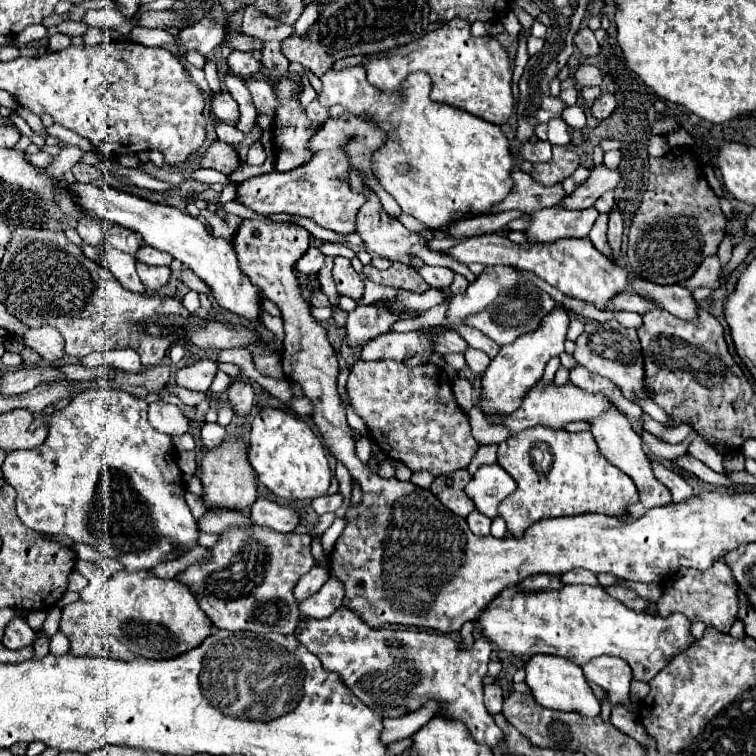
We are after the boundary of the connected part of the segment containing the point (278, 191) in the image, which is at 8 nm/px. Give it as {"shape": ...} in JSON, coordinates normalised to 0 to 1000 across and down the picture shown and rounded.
{"shape":[[[455,148],[447,156],[431,159],[410,183],[410,201],[415,201],[415,206],[405,217],[384,228],[357,228],[320,241],[315,246],[315,265],[349,286],[362,280],[394,283],[447,310],[463,310],[468,307],[468,288],[476,272],[487,265],[484,257],[466,254],[460,241],[463,222],[479,235],[497,235],[492,225],[492,201],[505,196],[508,188],[511,175],[492,156]]]}

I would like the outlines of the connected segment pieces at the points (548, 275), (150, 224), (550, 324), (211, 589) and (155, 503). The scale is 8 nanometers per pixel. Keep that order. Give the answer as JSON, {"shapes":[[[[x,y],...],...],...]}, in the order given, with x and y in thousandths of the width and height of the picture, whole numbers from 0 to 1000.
{"shapes":[[[[638,310],[638,312],[616,315],[614,320],[603,323],[601,328],[595,328],[585,336],[595,339],[598,344],[606,344],[608,349],[635,347],[640,352],[653,352],[653,349],[685,352],[688,357],[706,360],[720,373],[738,381],[746,392],[783,399],[794,410],[802,410],[804,399],[831,381],[828,357],[815,352],[807,341],[796,339],[796,333],[791,333],[786,328],[786,323],[780,323],[778,315],[735,317],[735,320],[722,320],[722,323],[704,323],[704,325],[696,323],[696,325],[690,325],[690,323],[680,323],[677,317],[672,317],[669,312],[661,312],[661,310]]],[[[95,241],[95,243],[87,243],[85,251],[90,259],[98,262],[98,267],[103,270],[103,278],[111,286],[143,291],[143,294],[159,296],[164,302],[172,302],[172,304],[183,307],[193,323],[198,323],[214,333],[222,333],[228,341],[238,344],[243,352],[249,352],[262,368],[267,368],[280,381],[280,389],[294,407],[312,413],[317,418],[325,418],[328,423],[341,421],[344,386],[341,386],[341,381],[336,381],[331,376],[328,365],[323,365],[317,360],[310,325],[304,323],[304,317],[283,315],[262,288],[249,286],[246,280],[241,280],[233,272],[198,267],[193,262],[161,254],[161,251],[132,249],[127,243]]],[[[735,402],[720,421],[717,429],[698,442],[685,444],[680,452],[669,455],[661,460],[656,474],[651,474],[646,489],[638,497],[638,519],[640,519],[640,532],[635,534],[638,545],[646,550],[648,558],[653,558],[661,548],[667,545],[680,545],[685,540],[685,529],[701,516],[720,495],[720,484],[725,481],[728,474],[741,471],[746,466],[746,452],[749,452],[749,439],[754,429],[754,413],[746,402]]],[[[336,696],[331,701],[302,698],[294,704],[294,714],[280,725],[280,735],[275,741],[249,749],[238,759],[238,770],[251,778],[265,804],[288,831],[331,833],[339,839],[352,839],[352,836],[386,839],[392,825],[397,823],[394,796],[386,786],[386,778],[394,770],[394,765],[409,757],[413,749],[415,749],[415,738],[410,733],[407,706],[370,706],[347,696]]],[[[127,513],[127,516],[116,516],[116,519],[108,519],[103,524],[95,526],[93,537],[77,542],[66,556],[61,556],[61,561],[66,563],[66,571],[63,571],[63,579],[58,582],[58,587],[42,593],[42,595],[21,595],[21,598],[13,598],[3,614],[5,619],[5,632],[13,643],[21,646],[24,656],[21,656],[21,675],[24,675],[24,683],[26,688],[48,701],[48,704],[63,704],[63,706],[87,706],[93,709],[98,717],[108,717],[108,720],[116,720],[119,725],[130,728],[135,735],[140,738],[153,738],[164,746],[167,754],[172,757],[180,757],[180,754],[204,754],[209,746],[214,743],[222,743],[222,733],[228,730],[235,730],[233,738],[241,738],[243,733],[249,733],[254,725],[262,722],[262,709],[265,709],[265,701],[262,701],[262,688],[254,683],[246,661],[243,661],[243,640],[241,640],[241,624],[235,619],[235,611],[233,611],[233,595],[230,595],[230,587],[228,587],[228,579],[198,566],[196,556],[193,556],[193,542],[196,542],[196,532],[188,529],[188,526],[180,526],[169,519],[161,519],[161,516],[140,516],[140,513]]]]}

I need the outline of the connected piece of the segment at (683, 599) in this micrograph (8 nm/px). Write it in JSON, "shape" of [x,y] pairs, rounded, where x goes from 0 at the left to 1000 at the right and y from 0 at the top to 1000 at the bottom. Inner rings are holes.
{"shape":[[[947,741],[934,757],[918,757],[915,751],[899,751],[876,778],[876,788],[868,796],[870,812],[873,815],[886,815],[886,812],[907,812],[913,823],[931,823],[934,828],[942,828],[952,836],[963,836],[971,820],[976,817],[976,772],[971,772],[971,762],[966,762],[966,751]]]}

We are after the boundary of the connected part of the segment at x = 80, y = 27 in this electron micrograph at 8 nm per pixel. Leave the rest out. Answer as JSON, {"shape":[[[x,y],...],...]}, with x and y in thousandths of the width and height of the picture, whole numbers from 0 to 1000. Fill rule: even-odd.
{"shape":[[[93,26],[93,29],[82,29],[82,32],[77,32],[77,34],[63,37],[63,45],[69,48],[69,45],[74,45],[74,42],[82,42],[82,45],[90,45],[90,48],[108,48],[114,40],[116,40],[116,32],[114,32],[111,26],[106,26],[106,29]]]}

